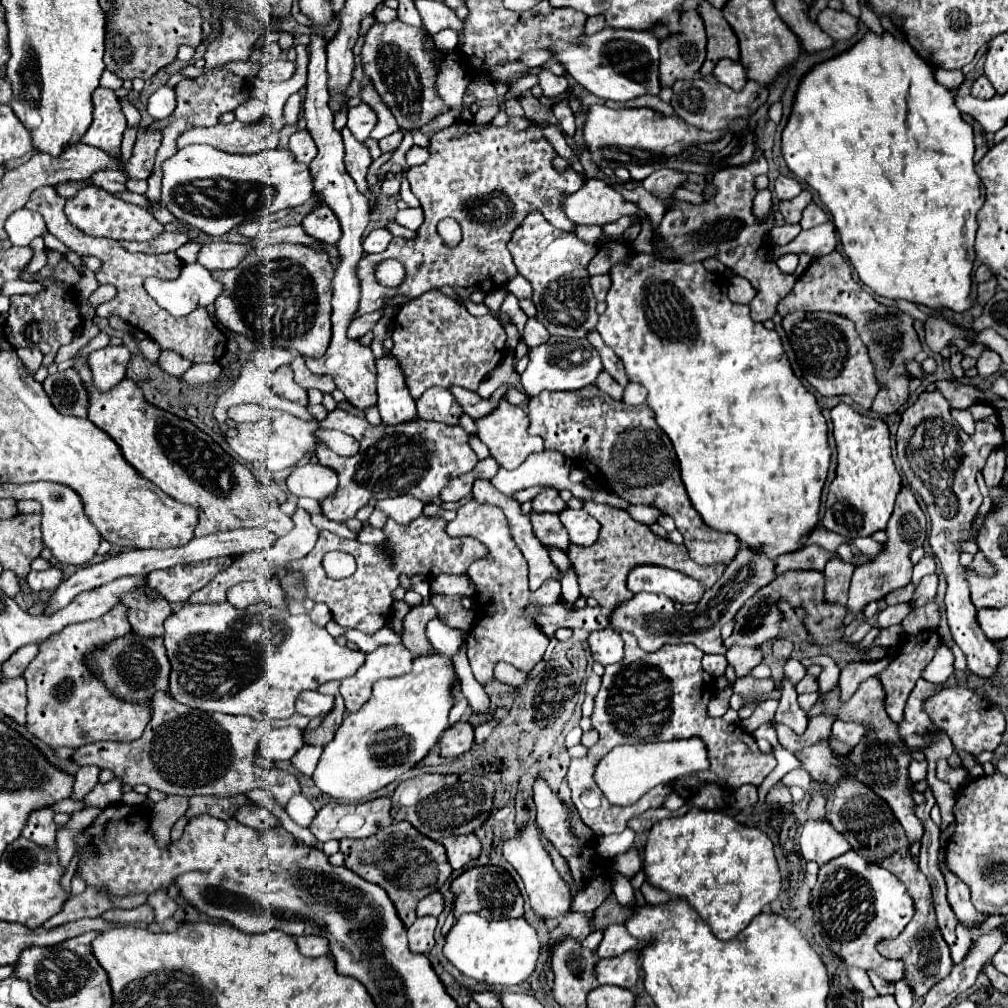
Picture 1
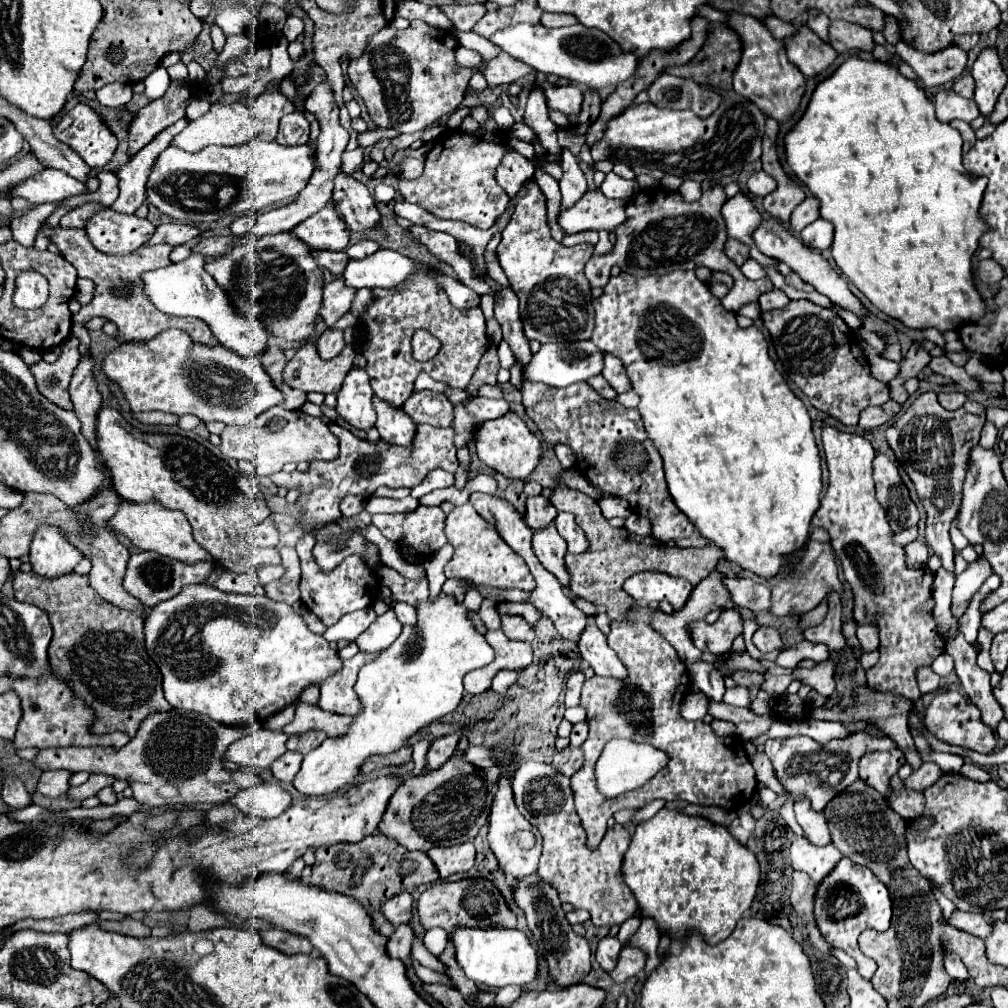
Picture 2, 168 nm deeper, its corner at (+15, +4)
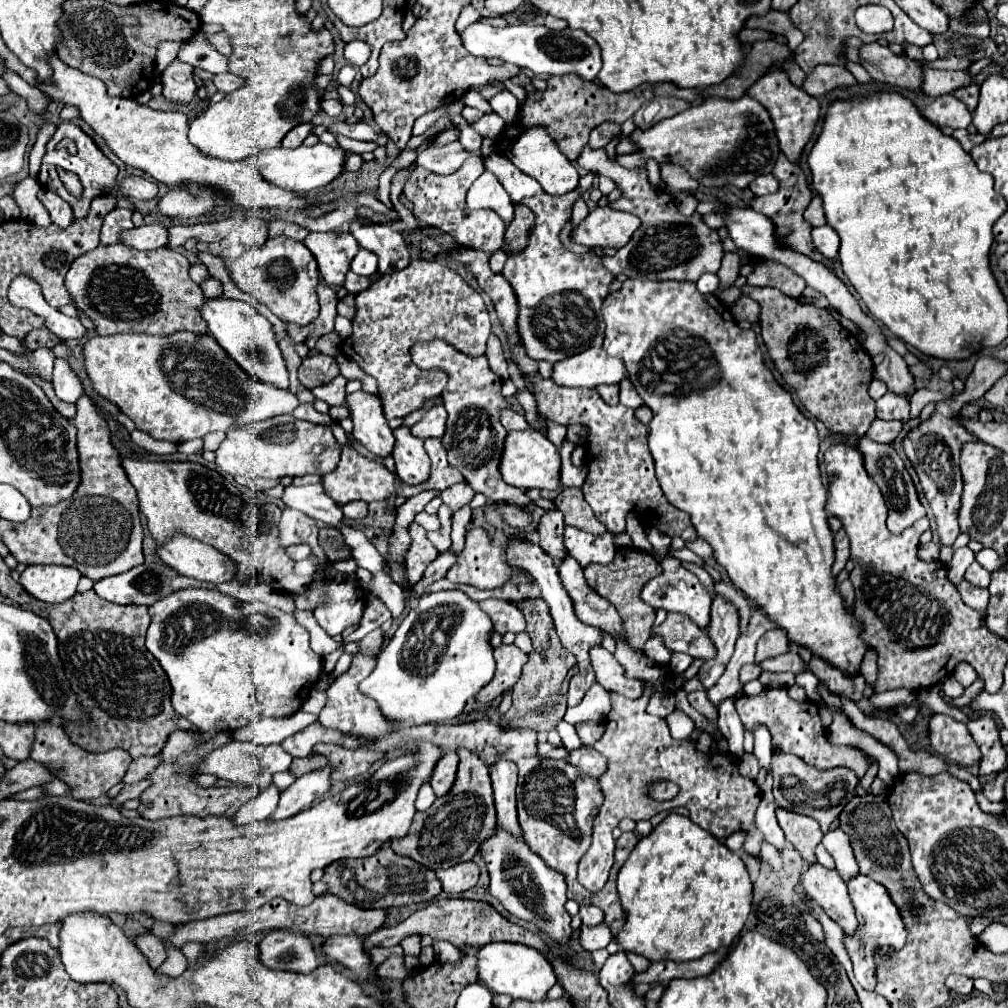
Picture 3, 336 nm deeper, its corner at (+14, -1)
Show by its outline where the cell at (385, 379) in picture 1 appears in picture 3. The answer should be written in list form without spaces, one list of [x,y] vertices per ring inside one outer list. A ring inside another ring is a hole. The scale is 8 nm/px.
[[[407,427],[393,429],[393,435],[395,435],[393,459],[395,459],[397,475],[407,485],[425,483],[429,479],[431,461],[423,449],[423,441],[417,441],[417,437],[413,437]]]

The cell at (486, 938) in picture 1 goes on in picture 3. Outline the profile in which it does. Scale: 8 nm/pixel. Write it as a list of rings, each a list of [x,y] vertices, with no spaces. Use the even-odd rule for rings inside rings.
[[[489,943],[479,953],[479,979],[493,991],[493,993],[507,993],[513,999],[527,999],[527,1001],[541,1001],[545,999],[547,991],[557,983],[553,967],[545,959],[543,953],[537,953],[533,947],[517,945],[517,943]]]

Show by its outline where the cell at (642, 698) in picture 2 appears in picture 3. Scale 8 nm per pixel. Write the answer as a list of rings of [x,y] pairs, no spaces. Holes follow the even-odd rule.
[[[645,683],[645,697],[639,697],[635,701],[621,697],[619,693],[611,693],[613,711],[607,715],[607,731],[593,745],[599,753],[603,753],[609,759],[609,769],[605,777],[599,779],[605,803],[595,819],[593,845],[579,863],[579,883],[593,893],[601,891],[609,879],[615,855],[613,829],[625,817],[633,821],[643,821],[651,819],[661,811],[687,807],[691,811],[691,821],[709,831],[711,835],[715,835],[717,839],[725,839],[737,831],[747,833],[747,839],[743,843],[745,851],[753,857],[761,857],[761,845],[765,837],[755,827],[755,811],[761,801],[759,787],[753,781],[743,779],[739,775],[737,759],[733,755],[719,755],[719,753],[705,755],[695,749],[693,741],[673,739],[669,735],[667,721],[661,717],[653,717],[645,711],[651,693],[653,693],[651,683]],[[659,779],[673,781],[681,787],[679,795],[673,801],[657,803],[649,799],[647,787],[649,783]]]

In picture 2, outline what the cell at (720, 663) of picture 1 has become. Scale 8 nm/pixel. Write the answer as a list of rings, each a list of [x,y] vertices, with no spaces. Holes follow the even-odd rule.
[[[704,660],[688,664],[688,676],[690,676],[690,682],[696,688],[700,688],[706,696],[710,696],[716,702],[722,700],[726,686],[724,686],[722,674],[714,668],[714,664],[708,664]]]

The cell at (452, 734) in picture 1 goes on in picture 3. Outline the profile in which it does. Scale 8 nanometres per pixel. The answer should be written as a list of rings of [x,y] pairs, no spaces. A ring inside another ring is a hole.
[[[447,751],[445,757],[441,757],[441,763],[437,763],[437,769],[433,771],[433,781],[431,781],[431,787],[437,797],[443,797],[451,791],[457,775],[457,763],[459,763],[459,757],[455,751]]]

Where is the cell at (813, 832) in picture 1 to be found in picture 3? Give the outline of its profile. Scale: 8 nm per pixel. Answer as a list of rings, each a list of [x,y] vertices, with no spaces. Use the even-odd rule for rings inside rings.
[[[815,863],[801,875],[803,887],[811,899],[815,899],[823,911],[839,923],[847,937],[855,935],[857,931],[857,917],[847,895],[847,885],[839,877],[837,869],[825,869],[823,865]]]

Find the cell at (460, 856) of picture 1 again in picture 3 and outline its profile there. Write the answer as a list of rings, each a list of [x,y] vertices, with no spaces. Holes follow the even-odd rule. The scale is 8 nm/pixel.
[[[465,861],[465,863],[453,865],[449,869],[439,869],[437,877],[443,883],[443,891],[457,897],[459,893],[463,893],[463,891],[477,885],[479,867],[473,861]]]

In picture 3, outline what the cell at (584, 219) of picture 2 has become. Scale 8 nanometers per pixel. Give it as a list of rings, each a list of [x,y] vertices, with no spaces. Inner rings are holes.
[[[597,207],[589,217],[575,229],[573,241],[585,247],[613,247],[621,249],[629,243],[639,227],[639,219],[625,211],[613,211],[607,207]]]

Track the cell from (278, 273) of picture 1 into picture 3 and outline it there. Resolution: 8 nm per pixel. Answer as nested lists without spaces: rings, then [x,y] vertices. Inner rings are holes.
[[[289,237],[267,239],[261,247],[247,249],[235,263],[231,263],[231,279],[241,291],[253,291],[255,299],[267,305],[281,321],[309,325],[317,313],[317,293],[315,285],[319,283],[319,269],[313,253]]]

